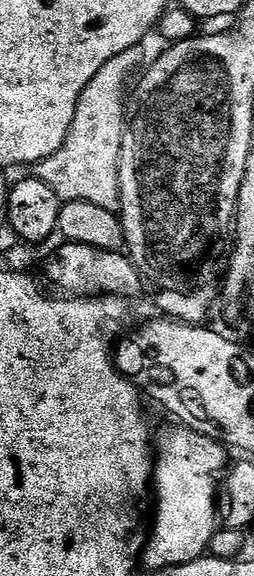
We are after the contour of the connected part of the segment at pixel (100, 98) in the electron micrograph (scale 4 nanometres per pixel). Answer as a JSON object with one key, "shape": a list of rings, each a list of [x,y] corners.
{"shape":[[[138,43],[124,50],[102,66],[98,74],[87,84],[75,110],[66,142],[50,158],[35,165],[34,174],[62,202],[94,202],[102,210],[119,213],[120,210],[120,154],[126,127],[124,92],[132,70],[147,61],[146,44]]]}

